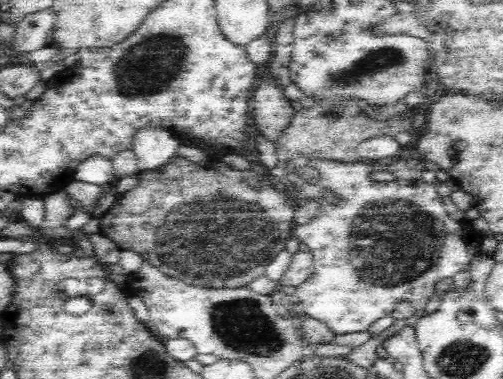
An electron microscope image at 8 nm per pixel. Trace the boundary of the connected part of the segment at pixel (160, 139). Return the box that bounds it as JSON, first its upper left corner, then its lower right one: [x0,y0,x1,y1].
[131,126,180,173]

